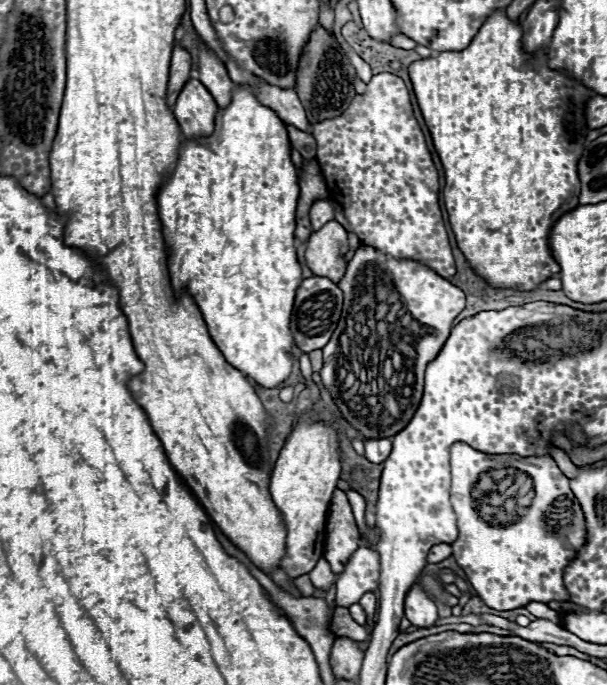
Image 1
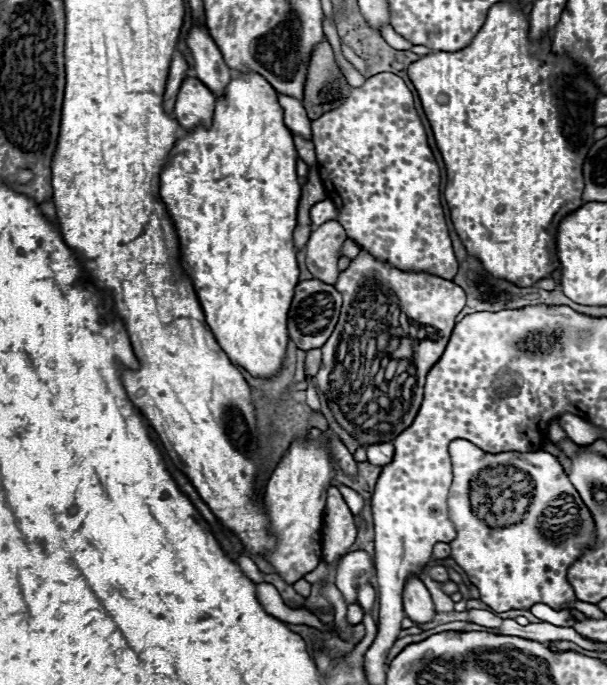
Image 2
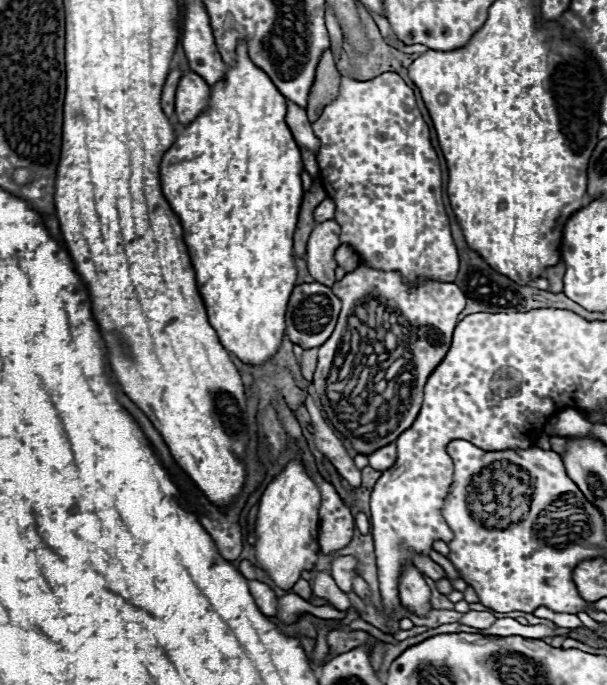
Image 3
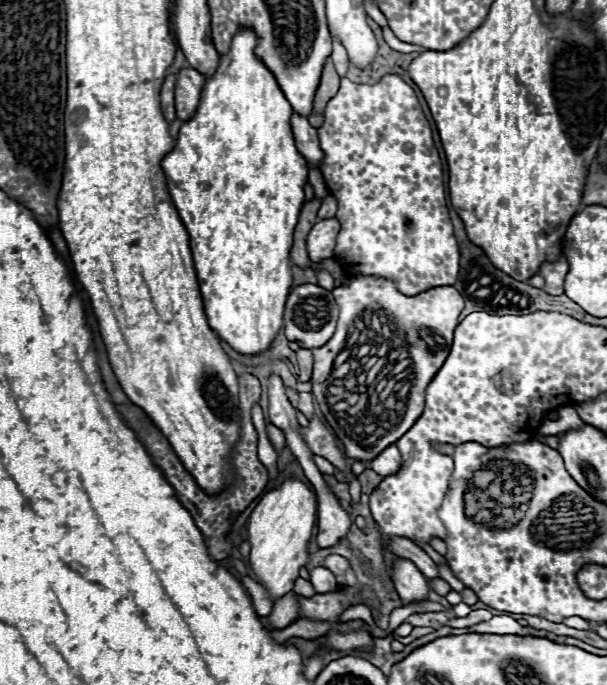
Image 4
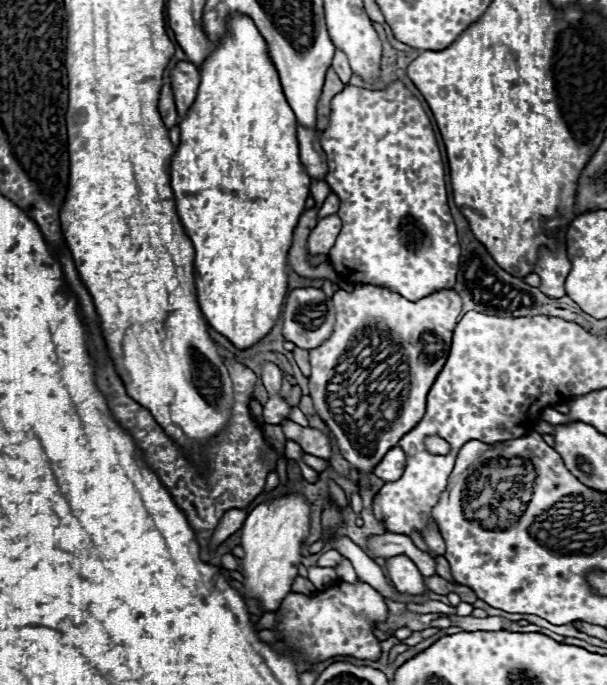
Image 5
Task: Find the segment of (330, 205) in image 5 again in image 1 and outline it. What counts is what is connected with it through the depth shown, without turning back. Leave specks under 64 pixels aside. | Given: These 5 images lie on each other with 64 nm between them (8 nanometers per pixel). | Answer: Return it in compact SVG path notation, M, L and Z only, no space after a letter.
M318 200L310 208L310 222L312 230L320 230L326 222L334 220L334 206L330 200Z

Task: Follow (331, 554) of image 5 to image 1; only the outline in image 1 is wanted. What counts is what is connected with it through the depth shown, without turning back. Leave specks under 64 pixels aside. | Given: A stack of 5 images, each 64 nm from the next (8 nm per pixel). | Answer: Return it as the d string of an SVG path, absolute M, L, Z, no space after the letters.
M358 548L344 564L344 572L336 576L336 604L350 606L356 604L364 592L378 590L378 576L378 552L370 548Z

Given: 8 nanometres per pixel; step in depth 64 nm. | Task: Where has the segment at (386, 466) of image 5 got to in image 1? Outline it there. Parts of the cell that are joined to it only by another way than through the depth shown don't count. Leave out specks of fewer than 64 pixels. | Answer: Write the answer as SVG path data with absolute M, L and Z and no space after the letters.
M380 438L380 440L366 440L366 458L372 464L380 464L390 456L392 450L392 442L388 438Z

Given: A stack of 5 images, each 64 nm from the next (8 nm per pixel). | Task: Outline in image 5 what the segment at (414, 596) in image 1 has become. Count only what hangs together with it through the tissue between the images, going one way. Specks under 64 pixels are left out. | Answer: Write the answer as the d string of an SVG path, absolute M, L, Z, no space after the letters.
M398 554L398 556L388 558L386 570L388 570L388 576L390 576L392 584L396 586L396 590L400 590L404 594L412 594L412 596L426 592L424 576L418 572L418 568L414 566L414 562L408 556Z

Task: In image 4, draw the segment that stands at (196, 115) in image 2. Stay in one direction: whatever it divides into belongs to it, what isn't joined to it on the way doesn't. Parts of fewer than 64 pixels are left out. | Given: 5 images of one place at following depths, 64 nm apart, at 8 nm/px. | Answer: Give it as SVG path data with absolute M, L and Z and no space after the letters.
M182 68L176 74L176 116L180 120L188 120L198 102L200 102L200 94L202 94L202 86L204 86L204 74L200 74L194 68Z

